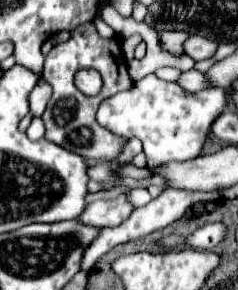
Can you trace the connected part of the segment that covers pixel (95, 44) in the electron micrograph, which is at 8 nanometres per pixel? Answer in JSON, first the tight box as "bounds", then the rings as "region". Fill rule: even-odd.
{"bounds":[42,22,132,160],"region":[[[92,22],[78,26],[76,30],[70,32],[70,38],[66,42],[56,44],[50,50],[50,58],[46,56],[42,78],[54,90],[46,106],[46,112],[42,114],[42,120],[46,124],[46,140],[64,146],[74,154],[80,154],[86,160],[114,160],[114,156],[122,152],[128,140],[122,140],[122,136],[114,136],[112,132],[106,132],[106,128],[98,126],[96,110],[104,98],[110,98],[122,90],[132,88],[132,80],[126,70],[126,58],[120,48],[120,36],[102,38]],[[86,68],[92,68],[102,76],[102,90],[98,92],[98,96],[86,96],[74,84],[76,72]]]}

